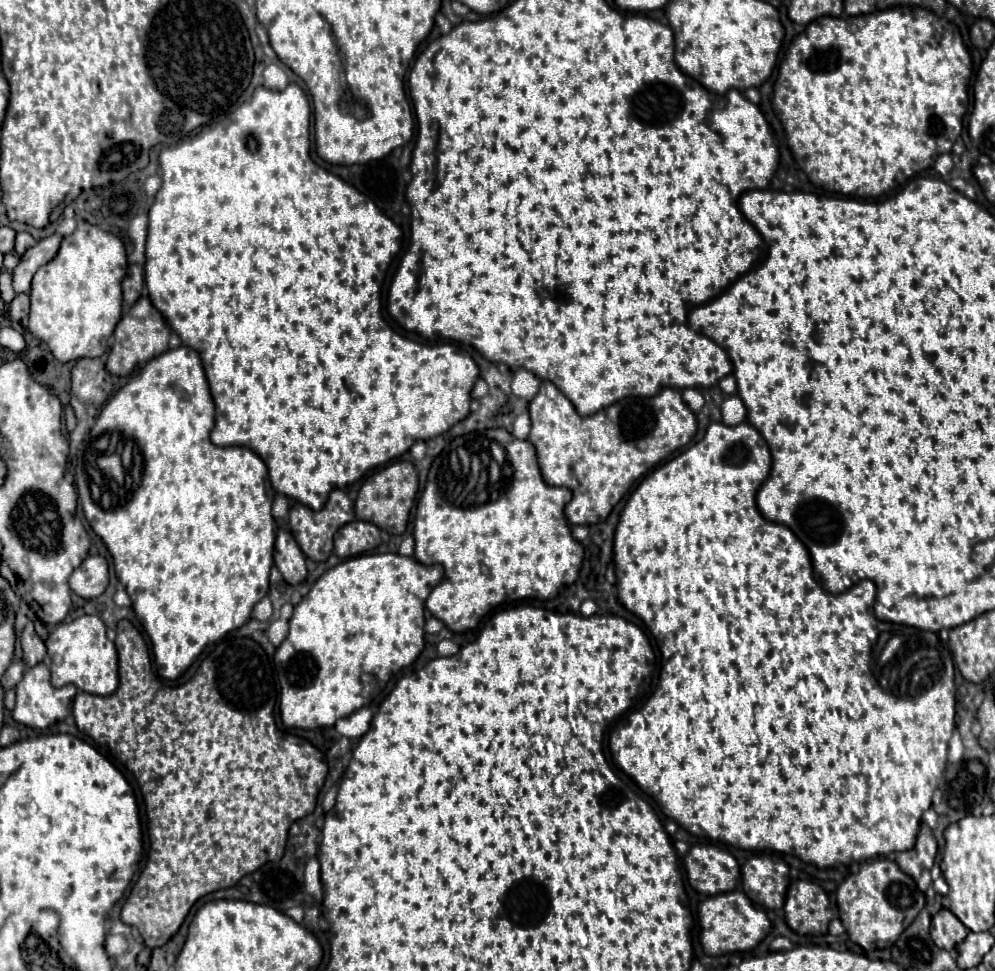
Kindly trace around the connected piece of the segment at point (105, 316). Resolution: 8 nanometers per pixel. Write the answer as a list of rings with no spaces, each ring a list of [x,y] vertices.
[[[78,222],[76,230],[62,238],[58,254],[32,278],[28,330],[44,340],[60,362],[84,356],[102,356],[122,316],[122,280],[126,276],[126,252],[120,238],[94,224]]]

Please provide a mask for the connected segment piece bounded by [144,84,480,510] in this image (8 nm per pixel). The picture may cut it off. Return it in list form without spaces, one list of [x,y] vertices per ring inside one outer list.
[[[288,84],[282,92],[258,86],[250,102],[244,102],[228,124],[204,126],[186,142],[164,148],[158,162],[162,186],[148,210],[144,282],[150,302],[162,314],[168,328],[180,336],[182,344],[194,348],[202,358],[216,404],[216,426],[210,432],[210,440],[216,446],[244,446],[256,452],[268,466],[270,484],[278,494],[290,496],[312,510],[320,510],[334,488],[344,488],[360,480],[366,472],[408,452],[416,440],[436,438],[450,430],[460,418],[468,416],[472,402],[470,390],[480,374],[470,354],[461,352],[454,344],[426,346],[412,342],[392,332],[382,318],[380,288],[392,258],[400,250],[402,232],[368,196],[310,160],[310,104],[298,84]]]

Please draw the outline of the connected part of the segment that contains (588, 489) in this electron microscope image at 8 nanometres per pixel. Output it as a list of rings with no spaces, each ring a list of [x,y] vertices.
[[[544,380],[534,400],[530,400],[530,418],[532,430],[528,442],[536,448],[542,478],[546,484],[566,486],[572,492],[564,516],[568,524],[584,526],[610,520],[612,514],[618,516],[618,520],[614,518],[616,526],[629,498],[628,491],[633,491],[628,488],[634,482],[639,483],[638,478],[666,460],[674,450],[686,446],[696,434],[696,416],[674,388],[664,388],[654,398],[624,398],[582,418],[572,402],[552,382]]]

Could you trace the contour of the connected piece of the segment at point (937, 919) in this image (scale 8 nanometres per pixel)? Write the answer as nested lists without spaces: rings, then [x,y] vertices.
[[[940,910],[936,916],[932,916],[932,928],[930,936],[938,948],[952,950],[956,948],[968,934],[968,928],[950,912],[950,910]]]

